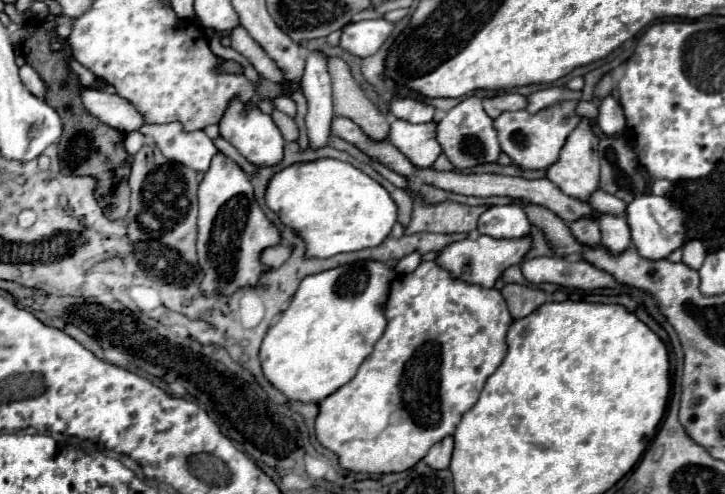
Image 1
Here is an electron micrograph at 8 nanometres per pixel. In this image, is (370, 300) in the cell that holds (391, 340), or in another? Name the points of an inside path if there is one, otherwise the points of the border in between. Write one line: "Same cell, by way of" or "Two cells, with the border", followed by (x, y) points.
Two cells, with the border (352, 378), (357, 374), (359, 366), (371, 354), (373, 346), (385, 331), (387, 321), (383, 314), (383, 304), (387, 300), (391, 282), (398, 276)

